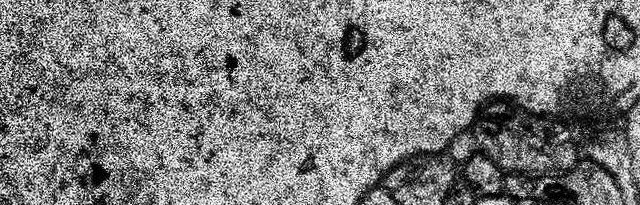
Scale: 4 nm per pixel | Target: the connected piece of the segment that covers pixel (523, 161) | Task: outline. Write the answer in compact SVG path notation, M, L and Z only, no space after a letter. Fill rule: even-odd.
M492 103L481 109L470 133L476 136L475 148L494 159L494 163L498 163L505 174L544 175L552 171L548 169L567 171L581 164L581 146L576 146L571 131L564 125L567 124L546 117L535 117L508 103Z

